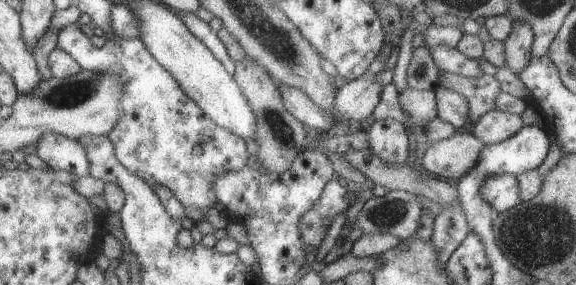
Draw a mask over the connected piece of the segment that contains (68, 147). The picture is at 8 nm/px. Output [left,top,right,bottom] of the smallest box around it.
[35,133,91,178]

